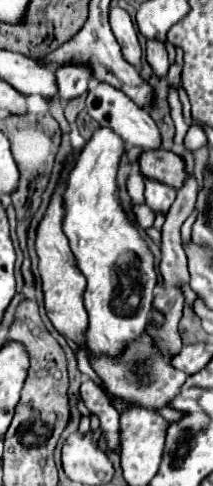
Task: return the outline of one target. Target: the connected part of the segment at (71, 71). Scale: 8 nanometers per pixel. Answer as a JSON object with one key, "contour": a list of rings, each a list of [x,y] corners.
{"contour":[[[64,63],[56,69],[58,75],[58,99],[74,99],[88,91],[88,83],[94,79],[90,65]]]}

